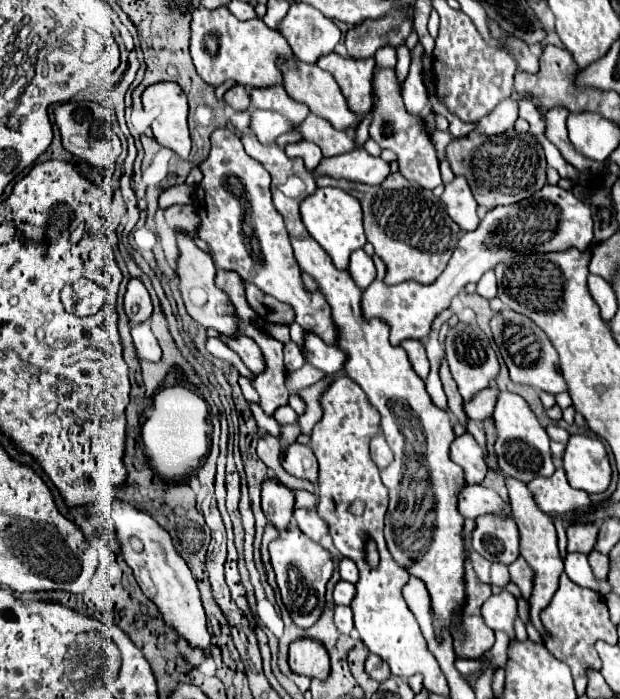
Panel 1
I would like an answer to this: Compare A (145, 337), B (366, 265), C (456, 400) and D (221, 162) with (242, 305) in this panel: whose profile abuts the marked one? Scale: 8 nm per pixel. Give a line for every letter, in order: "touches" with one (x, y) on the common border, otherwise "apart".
A: apart
B: apart
C: apart
D: touches (233, 271)

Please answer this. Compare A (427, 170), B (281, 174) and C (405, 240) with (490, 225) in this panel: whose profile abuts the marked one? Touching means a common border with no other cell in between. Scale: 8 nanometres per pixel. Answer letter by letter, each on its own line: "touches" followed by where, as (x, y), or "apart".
A: apart
B: touches (377, 317)
C: touches (424, 283)

